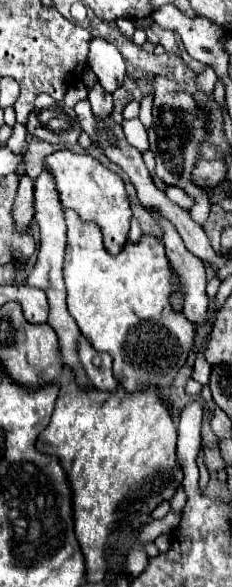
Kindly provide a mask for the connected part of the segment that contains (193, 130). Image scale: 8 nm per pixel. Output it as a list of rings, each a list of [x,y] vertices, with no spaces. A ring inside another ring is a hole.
[[[168,78],[152,80],[152,96],[154,96],[154,126],[150,128],[150,150],[156,156],[156,176],[164,184],[176,184],[186,190],[194,198],[194,206],[190,208],[190,216],[194,222],[204,226],[210,214],[210,202],[206,198],[206,190],[192,182],[192,168],[196,162],[196,146],[204,138],[204,116],[196,108],[192,96],[184,94],[184,90]]]

